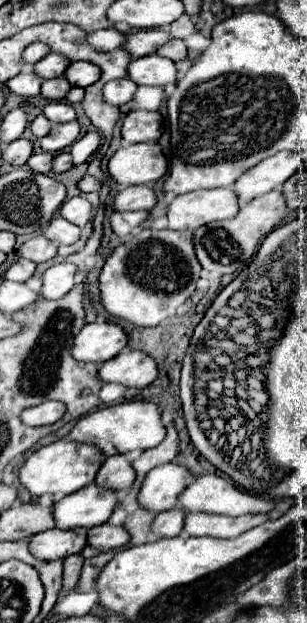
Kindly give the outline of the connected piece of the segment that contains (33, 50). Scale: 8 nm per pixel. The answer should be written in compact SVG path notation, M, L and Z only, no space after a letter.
M32 43L24 51L24 59L26 59L26 63L36 63L42 57L46 57L48 53L50 53L50 47L46 43Z

